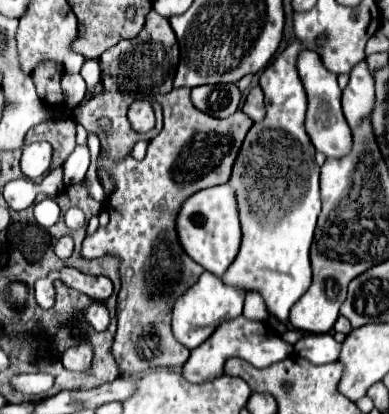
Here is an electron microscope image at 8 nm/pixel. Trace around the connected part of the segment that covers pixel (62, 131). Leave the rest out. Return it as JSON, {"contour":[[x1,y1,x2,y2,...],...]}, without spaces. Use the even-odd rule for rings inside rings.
{"contour":[[58,118,58,120,42,122,42,124,34,126,32,130,28,130,28,134,24,138,24,144,32,144,36,140,48,140,54,146,52,168,56,168,56,162,60,158,66,158,68,152,72,152,72,148,76,146,74,136,76,136,74,120,72,118]]}

